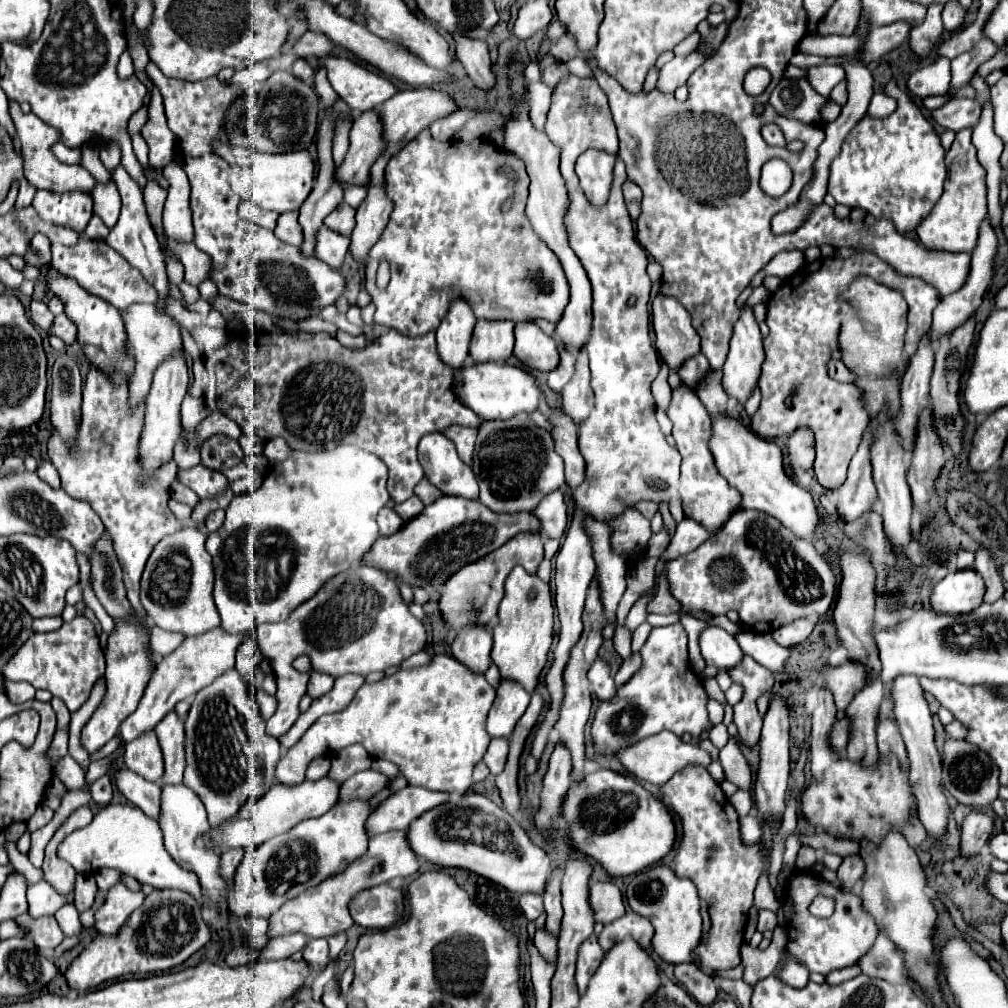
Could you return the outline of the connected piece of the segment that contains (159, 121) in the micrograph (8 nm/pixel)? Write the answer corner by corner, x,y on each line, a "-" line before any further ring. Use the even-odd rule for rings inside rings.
157,86
151,90
149,116
143,126
143,138
149,146
149,162
155,168
163,168
173,160
173,134
169,134
163,112
163,98

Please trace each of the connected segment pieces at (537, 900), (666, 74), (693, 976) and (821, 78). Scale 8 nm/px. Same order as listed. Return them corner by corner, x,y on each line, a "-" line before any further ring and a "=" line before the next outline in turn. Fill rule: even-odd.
521,894
521,908
529,920
537,920
537,916
543,914
541,894
=
691,52
689,56
681,58
675,56
671,62
667,62
661,72
659,72
659,80
657,80
657,90
663,94
673,94
679,86
683,86
687,82
687,78
705,62
705,58
701,58
701,54
=
677,964
675,966
675,978
679,984
703,1006
709,1006
717,998
717,984
715,980
699,970
695,964
=
813,66
809,70
809,82
815,90
823,96
829,98
833,86
837,86
837,82
841,82
845,78
845,70
839,66

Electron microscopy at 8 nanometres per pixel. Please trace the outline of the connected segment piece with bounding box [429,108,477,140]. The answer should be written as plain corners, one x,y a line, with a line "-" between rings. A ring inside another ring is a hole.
465,108
463,110
455,110
449,116
435,120
429,126
429,130
431,130
433,138
437,138
437,140
451,140
455,136
455,132
465,124
465,120
469,116
475,116
475,114
477,114
475,110
465,110

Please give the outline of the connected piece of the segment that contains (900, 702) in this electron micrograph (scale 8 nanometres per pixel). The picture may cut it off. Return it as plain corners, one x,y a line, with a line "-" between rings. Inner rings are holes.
911,674
897,676
891,684
891,698
893,698
895,722
901,730
901,736
907,746
909,780
913,784
913,792
917,794
917,800
919,800
919,820
925,826
927,836
935,842
941,842
947,834
947,822
949,822
951,808
947,804
947,798
945,798
943,786
941,786
941,756
935,746
935,728
933,728
931,712
929,712
927,700
923,696
919,678
911,676

